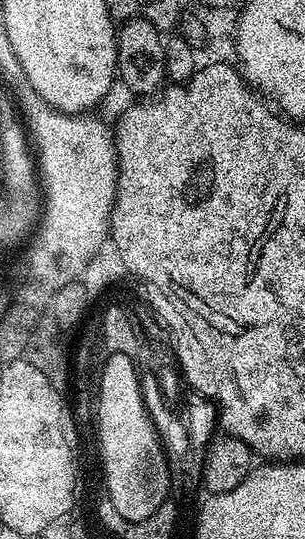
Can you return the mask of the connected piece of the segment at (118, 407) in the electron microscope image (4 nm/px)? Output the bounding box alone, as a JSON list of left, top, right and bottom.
[94,355,169,520]

